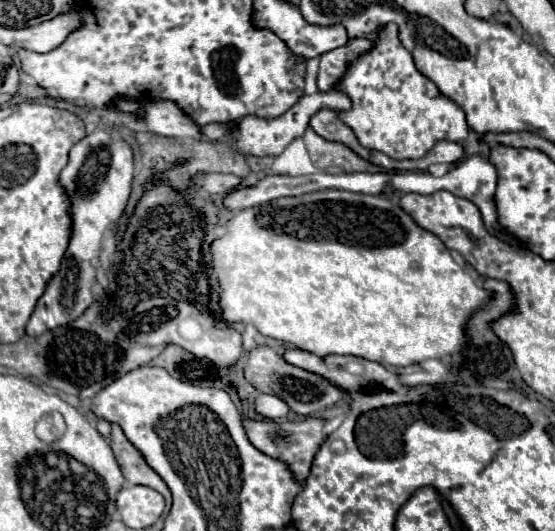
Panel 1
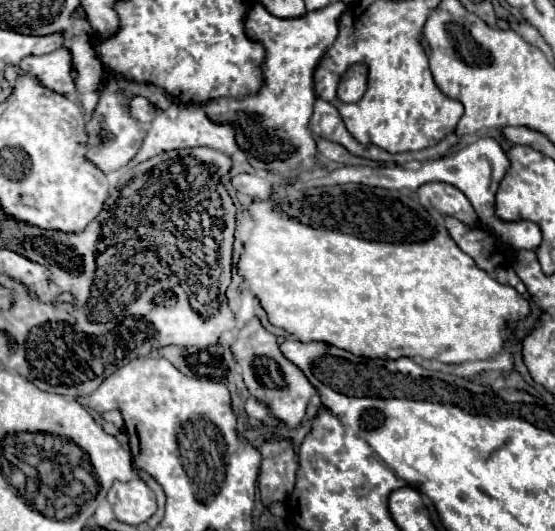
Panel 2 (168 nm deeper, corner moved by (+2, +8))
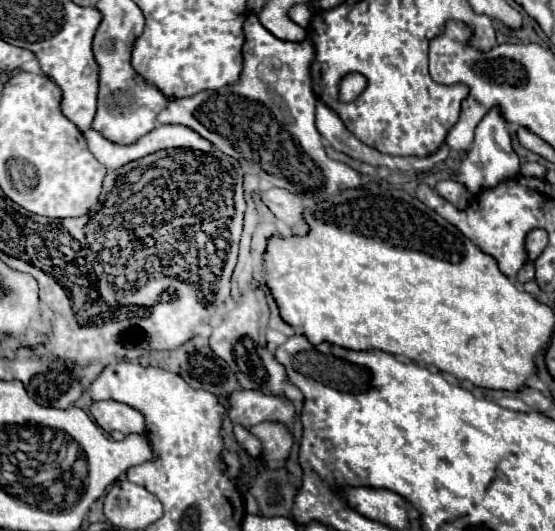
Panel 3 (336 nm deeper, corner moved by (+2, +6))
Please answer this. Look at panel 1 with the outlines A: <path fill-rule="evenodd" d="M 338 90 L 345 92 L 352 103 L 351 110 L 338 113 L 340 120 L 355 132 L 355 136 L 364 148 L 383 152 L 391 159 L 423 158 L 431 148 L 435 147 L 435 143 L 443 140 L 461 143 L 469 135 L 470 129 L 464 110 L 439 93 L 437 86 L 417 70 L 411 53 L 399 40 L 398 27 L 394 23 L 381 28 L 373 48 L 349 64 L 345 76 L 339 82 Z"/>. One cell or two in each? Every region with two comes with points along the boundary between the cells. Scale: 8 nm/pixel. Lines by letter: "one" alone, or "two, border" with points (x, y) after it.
A: one

